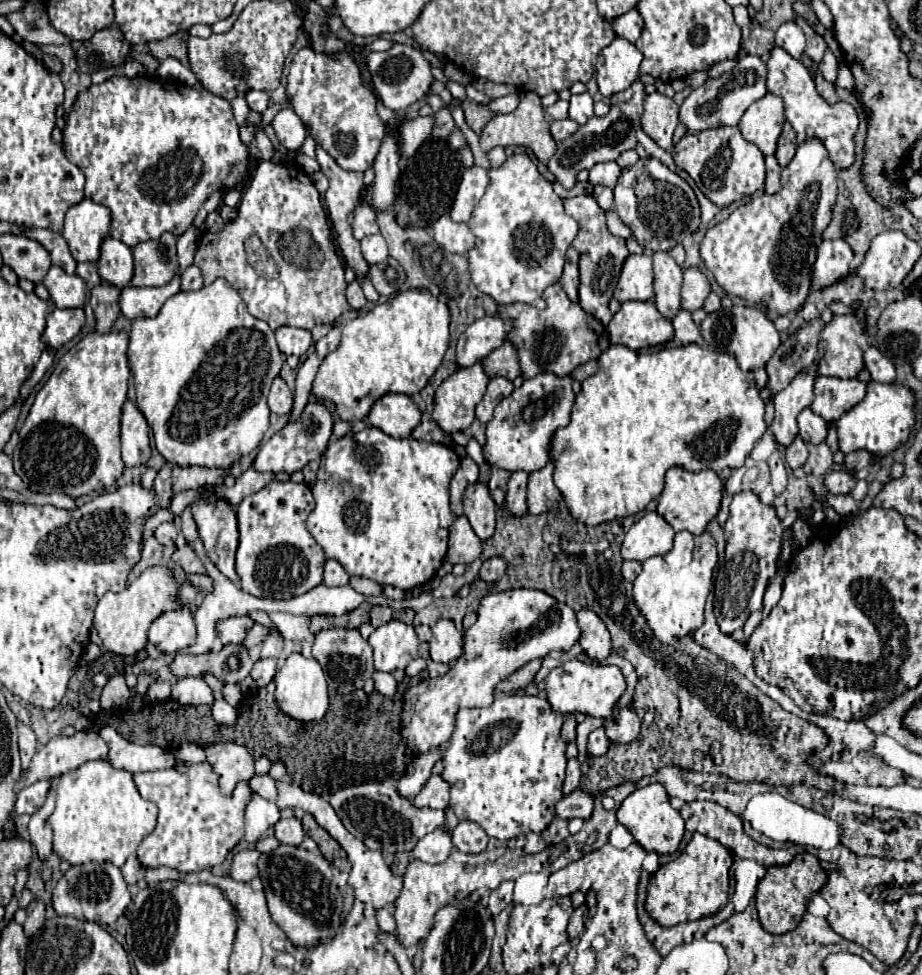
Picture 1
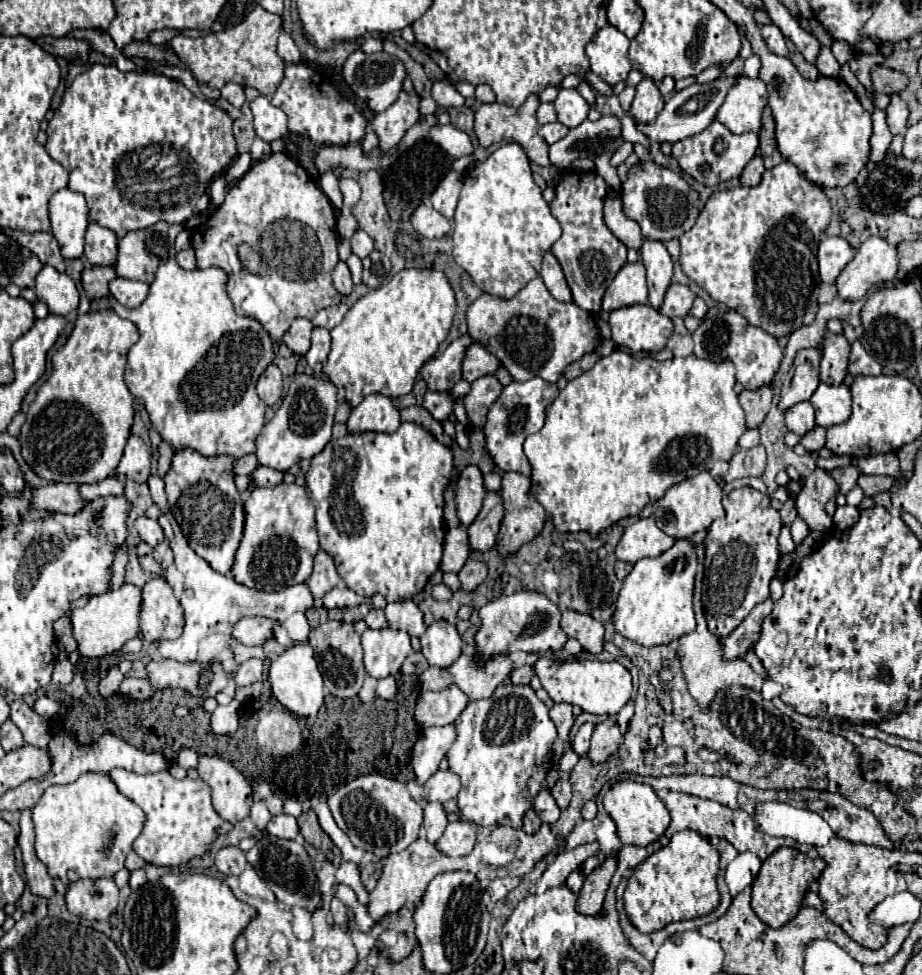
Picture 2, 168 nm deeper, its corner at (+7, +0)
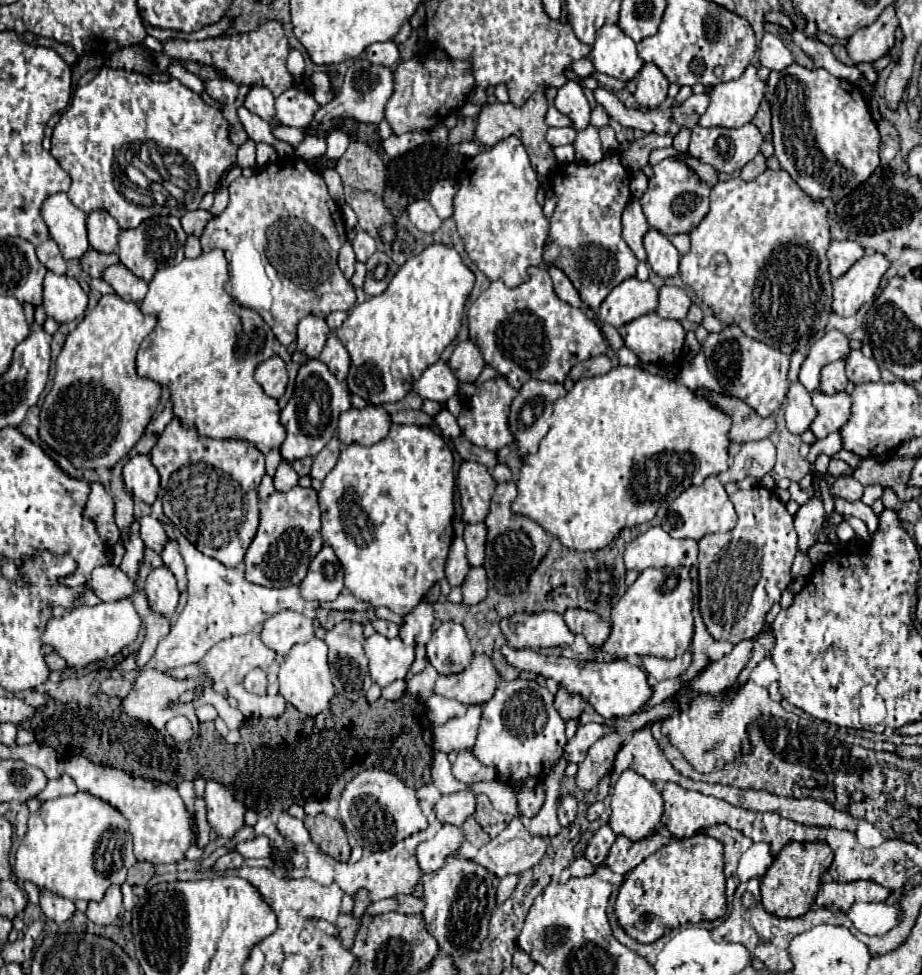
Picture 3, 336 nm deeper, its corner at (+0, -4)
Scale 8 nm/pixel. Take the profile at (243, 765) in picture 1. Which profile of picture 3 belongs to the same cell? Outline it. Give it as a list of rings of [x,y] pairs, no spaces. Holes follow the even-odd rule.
[[[209,779],[205,787],[207,821],[211,829],[225,839],[231,839],[245,823],[245,805],[239,803],[231,789],[223,783]]]

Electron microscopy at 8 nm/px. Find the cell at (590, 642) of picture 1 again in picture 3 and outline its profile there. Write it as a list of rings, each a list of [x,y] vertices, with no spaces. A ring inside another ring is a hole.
[[[569,609],[569,611],[565,611],[563,619],[571,633],[575,633],[575,635],[581,633],[587,639],[587,643],[595,649],[601,647],[611,635],[609,623],[605,623],[597,613],[591,613],[585,609]]]

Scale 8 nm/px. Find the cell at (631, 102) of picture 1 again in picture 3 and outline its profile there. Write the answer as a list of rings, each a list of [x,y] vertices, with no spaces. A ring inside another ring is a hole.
[[[581,59],[581,61],[575,61],[573,65],[571,65],[571,69],[581,77],[581,79],[585,79],[585,77],[591,77],[593,73],[595,73],[595,69],[593,69],[593,63],[589,61],[589,59]]]

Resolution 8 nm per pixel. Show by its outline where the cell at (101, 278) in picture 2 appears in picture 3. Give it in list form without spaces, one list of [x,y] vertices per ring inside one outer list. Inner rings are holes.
[[[93,249],[87,251],[87,253],[83,255],[83,259],[89,263],[89,275],[91,275],[93,279],[103,277],[103,271],[105,271],[109,265],[117,265],[117,263],[119,263],[117,253],[113,253],[113,255],[101,255],[101,253],[93,251]]]

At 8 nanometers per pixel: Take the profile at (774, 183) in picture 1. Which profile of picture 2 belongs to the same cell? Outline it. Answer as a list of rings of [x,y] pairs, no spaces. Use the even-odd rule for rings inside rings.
[[[754,157],[742,171],[740,175],[740,183],[746,185],[746,187],[756,187],[762,179],[762,173],[764,173],[764,163],[762,163],[762,157]]]

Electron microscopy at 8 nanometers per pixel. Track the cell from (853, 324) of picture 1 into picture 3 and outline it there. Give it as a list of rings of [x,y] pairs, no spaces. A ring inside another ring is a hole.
[[[843,357],[839,363],[829,363],[829,365],[823,367],[821,391],[825,391],[827,395],[833,395],[833,393],[839,393],[839,391],[845,389],[845,385],[847,385],[845,365],[847,365],[847,357]]]

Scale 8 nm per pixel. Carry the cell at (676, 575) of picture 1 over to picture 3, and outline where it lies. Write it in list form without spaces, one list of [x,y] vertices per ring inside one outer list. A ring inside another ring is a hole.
[[[649,567],[639,573],[637,581],[625,591],[611,611],[611,635],[599,649],[605,661],[625,655],[655,655],[677,657],[683,655],[693,639],[693,579],[687,567],[655,569]]]

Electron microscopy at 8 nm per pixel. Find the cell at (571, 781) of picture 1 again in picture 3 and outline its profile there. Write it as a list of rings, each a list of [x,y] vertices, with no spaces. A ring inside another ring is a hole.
[[[563,795],[559,805],[559,823],[565,827],[577,817],[577,799],[573,795]]]

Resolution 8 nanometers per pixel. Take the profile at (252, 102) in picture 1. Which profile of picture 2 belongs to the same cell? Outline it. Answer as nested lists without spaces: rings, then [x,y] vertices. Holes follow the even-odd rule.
[[[226,83],[226,87],[220,89],[220,95],[222,95],[222,99],[230,101],[234,107],[240,107],[246,101],[242,85],[236,85],[236,83]]]

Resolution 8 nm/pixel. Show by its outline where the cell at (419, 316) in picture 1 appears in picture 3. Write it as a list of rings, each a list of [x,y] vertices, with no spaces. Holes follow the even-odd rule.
[[[435,243],[433,247],[427,247],[421,255],[407,259],[407,263],[389,283],[389,287],[381,295],[369,297],[365,303],[357,305],[349,313],[347,321],[335,331],[335,335],[339,337],[339,341],[343,343],[343,347],[351,357],[349,375],[345,379],[349,393],[359,395],[369,405],[401,401],[411,391],[413,381],[421,377],[425,367],[433,365],[459,335],[465,301],[469,299],[473,283],[475,275],[463,265],[459,253],[445,245]]]

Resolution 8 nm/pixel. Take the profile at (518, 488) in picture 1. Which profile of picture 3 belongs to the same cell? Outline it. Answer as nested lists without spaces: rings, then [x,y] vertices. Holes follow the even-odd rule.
[[[465,525],[463,539],[467,543],[467,559],[471,565],[483,565],[485,563],[485,541],[487,541],[487,527],[481,525]]]

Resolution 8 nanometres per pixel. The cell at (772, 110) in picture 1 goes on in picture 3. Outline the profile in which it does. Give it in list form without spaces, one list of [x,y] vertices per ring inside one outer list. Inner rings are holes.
[[[749,65],[739,79],[719,83],[709,93],[709,111],[699,119],[701,127],[729,127],[737,129],[747,125],[763,101],[765,83],[759,79],[757,69]]]

